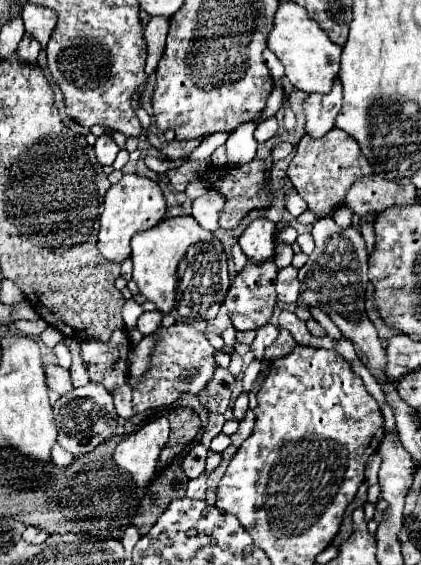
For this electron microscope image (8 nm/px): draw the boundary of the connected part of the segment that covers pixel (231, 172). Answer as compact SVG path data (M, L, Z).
M253 158L251 162L247 164L241 164L241 166L209 166L207 168L207 174L203 176L203 180L207 182L207 186L211 190L215 190L219 196L225 198L225 206L219 214L219 226L225 228L225 230L233 230L241 224L241 220L251 212L251 210L257 210L257 208L269 208L271 202L273 202L273 190L271 186L267 184L267 164L265 160L261 158Z

